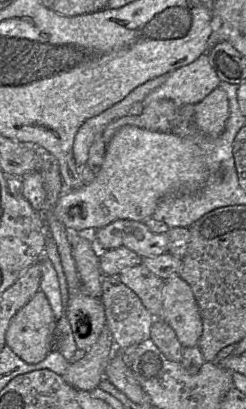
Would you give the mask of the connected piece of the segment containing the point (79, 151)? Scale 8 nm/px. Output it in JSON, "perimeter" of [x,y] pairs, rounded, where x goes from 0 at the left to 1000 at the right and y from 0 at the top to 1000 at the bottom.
{"perimeter":[[[691,178],[663,181],[537,220],[504,242],[431,267],[402,281],[350,293],[313,320],[297,377],[317,408],[354,403],[362,364],[394,333],[415,330],[435,306],[455,296],[516,281],[537,259],[573,249],[614,222],[675,200]]]}

